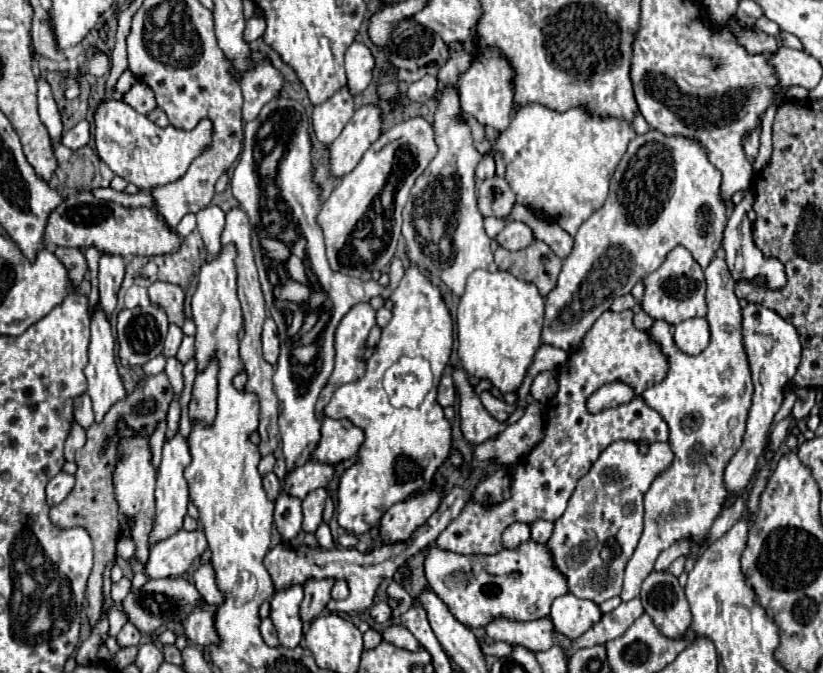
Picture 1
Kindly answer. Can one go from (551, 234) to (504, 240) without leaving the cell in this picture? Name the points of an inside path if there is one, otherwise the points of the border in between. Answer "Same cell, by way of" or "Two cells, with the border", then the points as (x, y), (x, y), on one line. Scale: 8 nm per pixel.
Two cells, with the border (510, 220), (525, 223), (525, 225), (527, 225), (527, 227), (529, 227), (529, 229), (531, 229), (531, 231), (533, 232), (534, 240)

